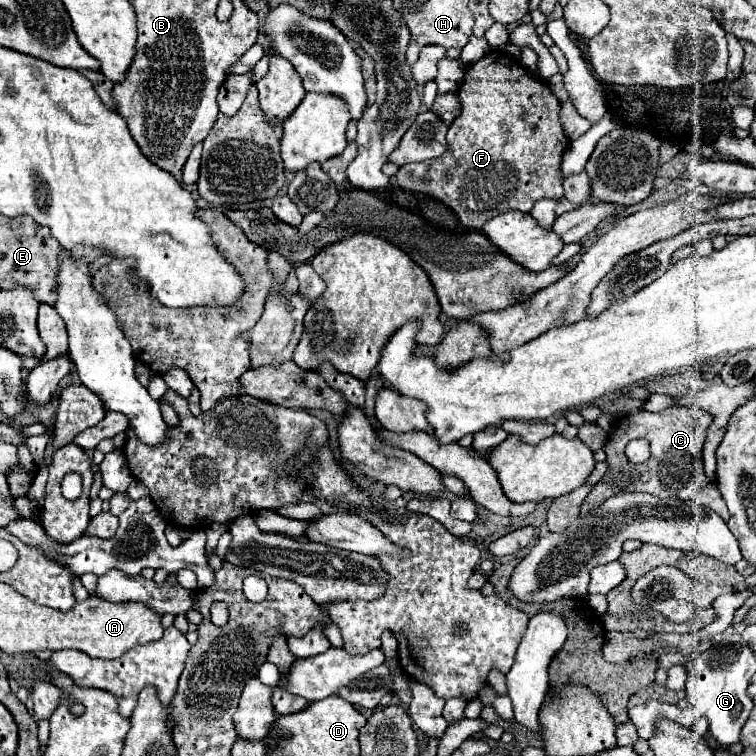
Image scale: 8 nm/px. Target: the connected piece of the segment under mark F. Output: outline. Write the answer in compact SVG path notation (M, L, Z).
M489 51L483 59L479 59L477 63L473 63L473 65L469 65L469 67L465 69L465 81L463 81L463 85L461 85L461 89L459 89L457 95L459 95L463 107L461 107L459 117L451 123L451 127L449 127L449 131L447 131L447 151L445 151L445 155L441 155L441 159L433 159L433 161L429 161L429 163L419 163L419 165L417 165L417 163L409 163L409 165L401 167L399 173L395 175L399 187L403 187L403 189L407 189L407 191L415 191L415 193L429 195L429 197L433 197L433 199L439 199L441 203L445 203L447 207L451 207L451 209L457 213L459 221L461 221L467 229L475 229L475 231L481 231L481 227L483 227L489 219L493 219L493 217L497 217L497 215L501 215L501 213L509 213L509 211L523 211L523 213L529 213L531 207L533 207L533 203L535 203L537 199L543 199L543 197L551 197L551 199L557 199L557 201L563 199L561 157L563 157L563 151L565 151L567 145L569 145L569 139L565 137L563 127L561 127L559 117L557 117L557 115L559 115L559 101L557 101L557 97L551 93L551 89L549 89L549 85L547 85L545 81L541 81L541 79L533 77L529 71L521 69L521 63L519 63L513 55L509 55L509 53L505 53L505 51Z

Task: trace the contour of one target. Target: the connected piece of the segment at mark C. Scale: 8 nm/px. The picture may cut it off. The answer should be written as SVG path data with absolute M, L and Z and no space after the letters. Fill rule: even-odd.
M669 407L659 413L639 411L635 415L621 417L613 435L605 443L607 473L585 497L581 515L587 515L589 511L601 507L603 501L619 493L641 491L655 497L691 501L703 489L703 485L707 485L707 477L703 473L703 445L709 425L711 415L695 407ZM631 439L647 439L651 445L651 457L641 465L633 465L625 457L625 443Z

